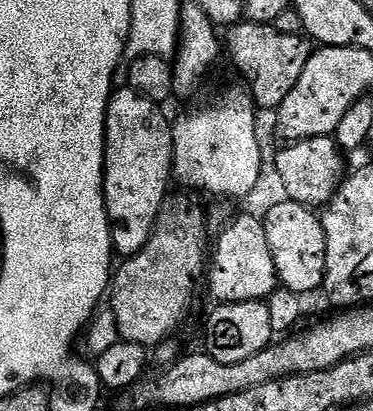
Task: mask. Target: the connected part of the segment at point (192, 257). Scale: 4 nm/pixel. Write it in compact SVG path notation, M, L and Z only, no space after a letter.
M180 193L167 194L155 217L150 239L142 251L123 260L117 266L110 281L108 292L108 307L117 320L118 331L123 341L140 341L144 339L148 327L148 339L152 345L163 342L172 335L182 323L193 299L198 281L202 279L206 265L206 217L203 209L192 199Z

